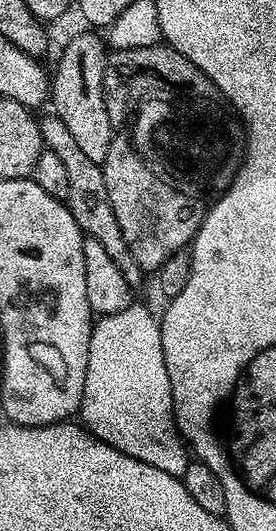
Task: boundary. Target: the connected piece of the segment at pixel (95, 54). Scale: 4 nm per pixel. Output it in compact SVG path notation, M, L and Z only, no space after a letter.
M78 33L62 49L58 57L58 70L52 73L53 112L76 138L80 151L88 159L102 162L108 155L110 141L116 136L106 110L106 66L108 49L94 33Z

